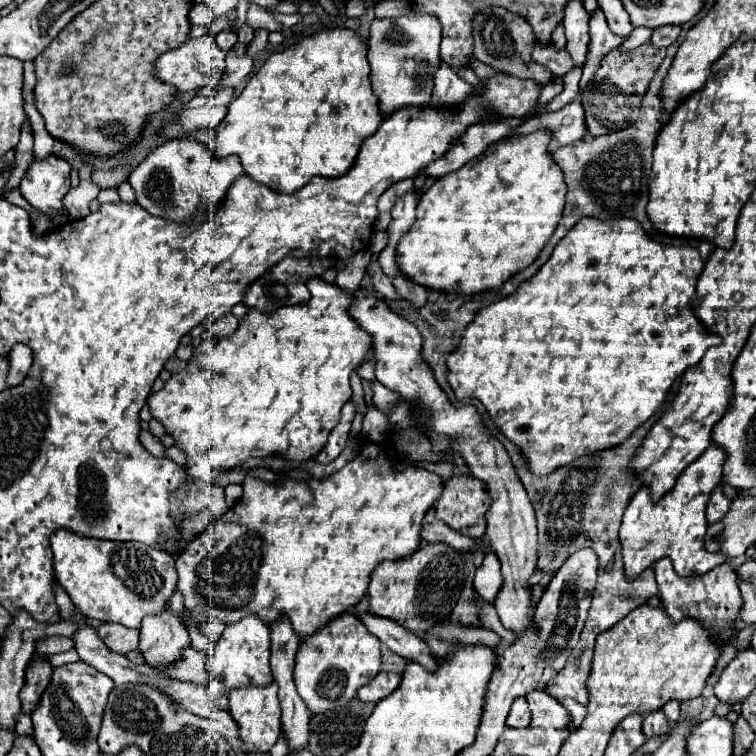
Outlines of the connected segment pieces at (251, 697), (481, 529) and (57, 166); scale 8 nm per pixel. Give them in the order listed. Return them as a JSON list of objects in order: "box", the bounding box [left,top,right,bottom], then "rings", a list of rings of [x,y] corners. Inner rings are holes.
[{"box":[229,680,281,752],"rings":[[[273,680],[267,686],[243,686],[239,690],[231,690],[229,692],[229,714],[233,716],[233,720],[239,724],[239,736],[243,740],[243,750],[245,752],[269,752],[271,746],[277,742],[279,734],[281,734],[281,726],[279,726],[279,700],[277,700],[277,682]]]},{"box":[435,476,491,538],"rings":[[[451,476],[445,482],[441,498],[435,502],[437,518],[471,538],[481,538],[485,534],[485,514],[489,506],[491,498],[485,482],[471,476]]]},{"box":[19,154,71,214],"rings":[[[49,154],[47,158],[35,158],[31,162],[31,166],[27,168],[27,172],[21,178],[19,190],[23,194],[23,198],[37,210],[41,210],[43,214],[57,214],[63,208],[63,196],[69,192],[71,182],[69,182],[69,172],[71,172],[71,164],[65,158],[59,158],[55,154]]]}]

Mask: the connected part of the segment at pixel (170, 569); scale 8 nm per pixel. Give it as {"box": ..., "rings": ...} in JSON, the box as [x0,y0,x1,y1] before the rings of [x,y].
{"box":[51,528,177,628],"rings":[[[59,528],[51,534],[51,550],[57,582],[87,618],[139,628],[143,616],[159,614],[167,606],[177,586],[175,558],[165,550],[143,546],[141,542],[87,538]]]}

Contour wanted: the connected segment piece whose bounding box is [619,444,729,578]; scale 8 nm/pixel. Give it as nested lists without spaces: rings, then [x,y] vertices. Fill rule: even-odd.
[[[711,444],[707,448],[707,462],[693,462],[691,466],[687,466],[683,474],[677,478],[677,486],[673,486],[659,502],[653,502],[649,486],[641,486],[633,494],[619,530],[627,578],[639,576],[645,568],[649,568],[663,556],[669,556],[673,560],[675,572],[679,576],[705,574],[713,566],[729,560],[723,558],[723,554],[711,554],[703,550],[703,538],[709,526],[705,518],[705,508],[711,490],[715,490],[715,486],[721,484],[723,462],[725,462],[725,450]]]

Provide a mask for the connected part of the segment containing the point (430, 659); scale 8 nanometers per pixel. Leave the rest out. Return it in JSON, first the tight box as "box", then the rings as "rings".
{"box":[355,612,435,672],"rings":[[[355,612],[359,620],[367,626],[371,634],[375,634],[389,650],[395,654],[419,662],[429,672],[435,670],[435,656],[427,648],[423,640],[419,640],[415,634],[403,630],[403,626],[397,626],[397,622],[391,622],[389,618],[379,618],[371,612]]]}

